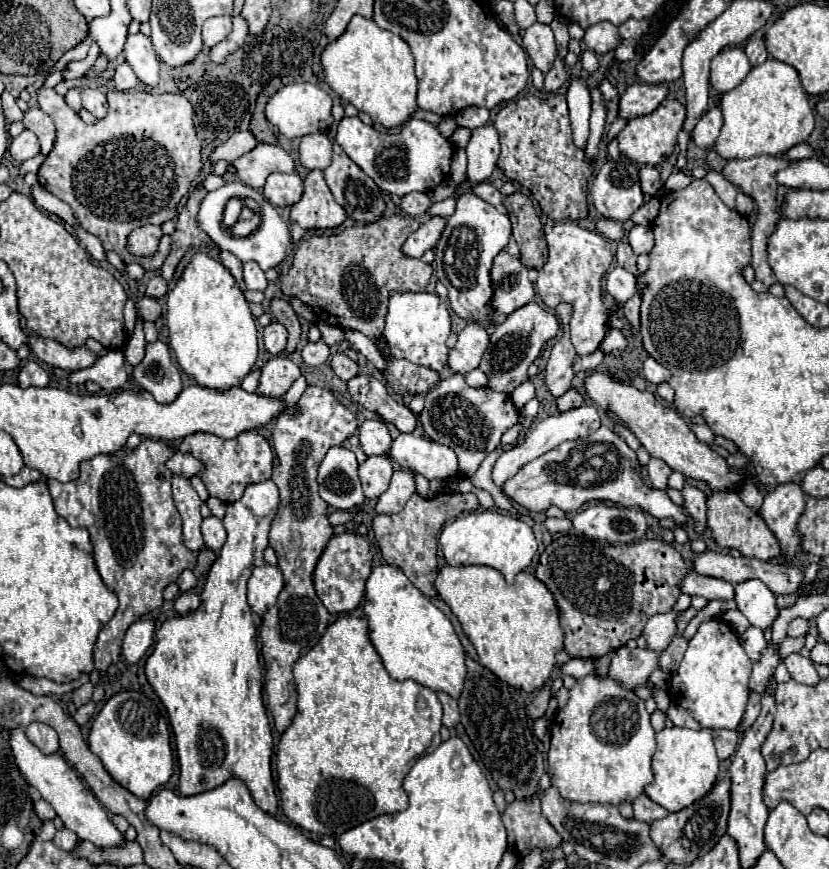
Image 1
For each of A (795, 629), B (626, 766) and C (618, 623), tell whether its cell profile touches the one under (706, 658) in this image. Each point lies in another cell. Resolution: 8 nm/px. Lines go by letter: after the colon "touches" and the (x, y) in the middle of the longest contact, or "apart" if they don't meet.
A: apart
B: apart
C: apart

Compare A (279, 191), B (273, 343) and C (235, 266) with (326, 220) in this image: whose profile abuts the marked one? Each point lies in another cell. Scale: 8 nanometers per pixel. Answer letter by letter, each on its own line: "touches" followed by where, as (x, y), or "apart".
A: touches (301, 194)
B: apart
C: apart

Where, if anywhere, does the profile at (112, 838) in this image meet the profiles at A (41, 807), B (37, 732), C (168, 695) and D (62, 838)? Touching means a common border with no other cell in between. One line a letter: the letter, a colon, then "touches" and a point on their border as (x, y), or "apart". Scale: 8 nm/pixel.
A: touches (50, 804)
B: touches (37, 747)
C: apart
D: touches (73, 831)

